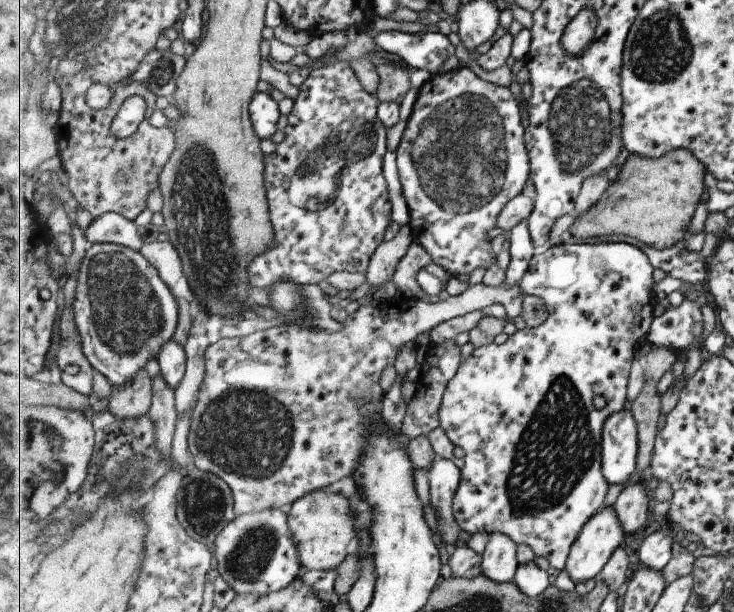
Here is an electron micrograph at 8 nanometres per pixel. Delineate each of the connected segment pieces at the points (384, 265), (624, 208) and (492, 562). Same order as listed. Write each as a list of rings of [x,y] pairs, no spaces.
[[[407,223],[400,227],[399,232],[390,241],[381,244],[365,272],[369,284],[381,286],[393,280],[397,265],[405,258],[414,242],[411,225]]]
[[[673,149],[672,152],[658,159],[630,154],[622,163],[617,178],[603,193],[601,200],[572,223],[570,232],[577,238],[599,238],[607,234],[625,234],[659,250],[671,249],[679,241],[685,239],[689,232],[689,224],[693,220],[693,214],[707,195],[708,189],[705,186],[705,174],[707,173],[708,168],[689,149]]]
[[[491,533],[483,554],[482,572],[497,582],[511,582],[519,565],[518,544],[506,534]]]

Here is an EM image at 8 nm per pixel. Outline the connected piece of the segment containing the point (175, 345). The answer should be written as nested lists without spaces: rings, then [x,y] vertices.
[[[174,338],[168,340],[161,347],[156,360],[170,387],[175,388],[177,384],[181,384],[186,375],[185,346],[179,344]]]

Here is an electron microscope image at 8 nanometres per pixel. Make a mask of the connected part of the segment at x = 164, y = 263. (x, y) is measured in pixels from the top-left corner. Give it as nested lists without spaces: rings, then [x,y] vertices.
[[[171,239],[165,241],[152,241],[145,243],[139,250],[157,267],[160,277],[169,288],[175,288],[175,284],[183,278],[184,264]]]

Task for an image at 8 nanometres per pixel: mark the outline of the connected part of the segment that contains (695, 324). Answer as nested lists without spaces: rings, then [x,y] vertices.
[[[685,299],[678,307],[671,307],[652,324],[648,334],[654,346],[671,347],[677,355],[686,354],[691,342],[703,332],[703,312],[697,302]]]

